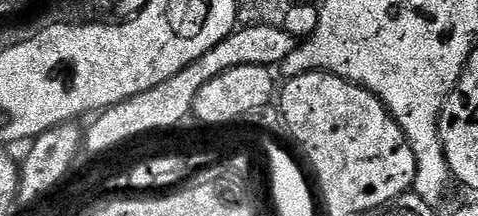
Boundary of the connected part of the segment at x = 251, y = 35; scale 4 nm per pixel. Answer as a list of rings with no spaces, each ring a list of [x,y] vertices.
[[[280,25],[277,26],[245,26],[233,31],[219,44],[215,44],[199,60],[187,64],[183,72],[175,72],[171,80],[159,84],[152,94],[147,95],[143,104],[126,105],[122,109],[115,109],[99,125],[99,132],[95,132],[95,144],[103,144],[112,140],[117,142],[120,138],[126,138],[138,130],[149,129],[150,126],[164,126],[175,122],[192,102],[193,94],[202,91],[211,80],[215,80],[221,73],[229,69],[239,68],[240,65],[259,65],[268,68],[280,67],[287,56],[291,56],[295,39],[290,36]]]

